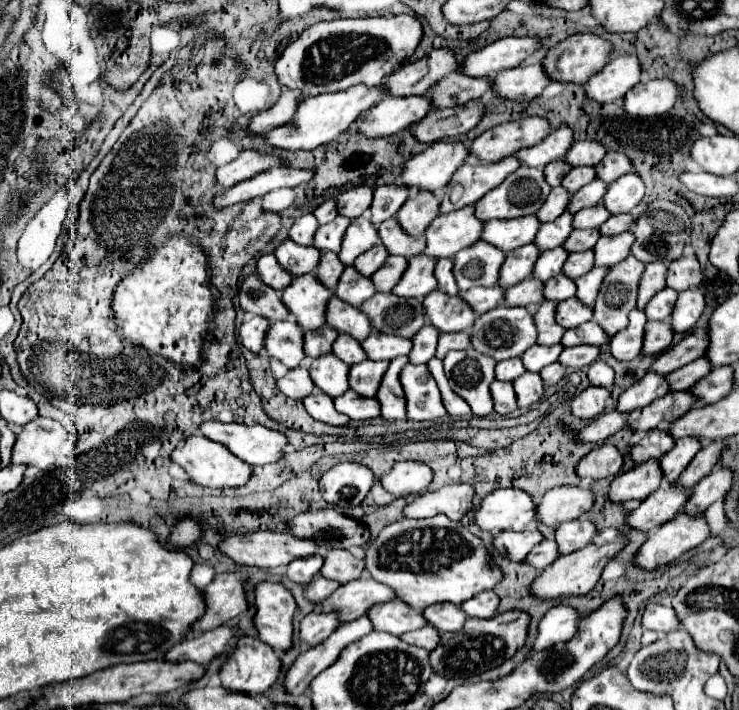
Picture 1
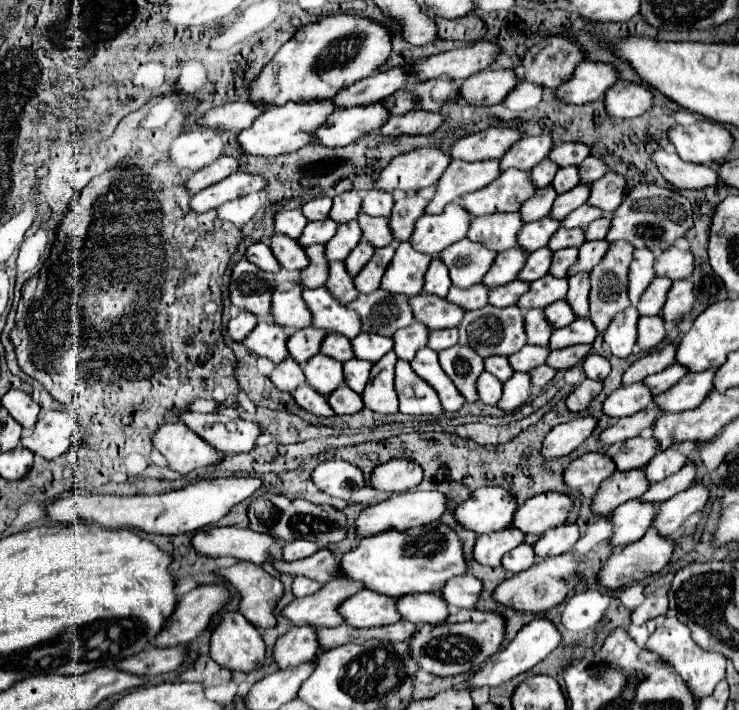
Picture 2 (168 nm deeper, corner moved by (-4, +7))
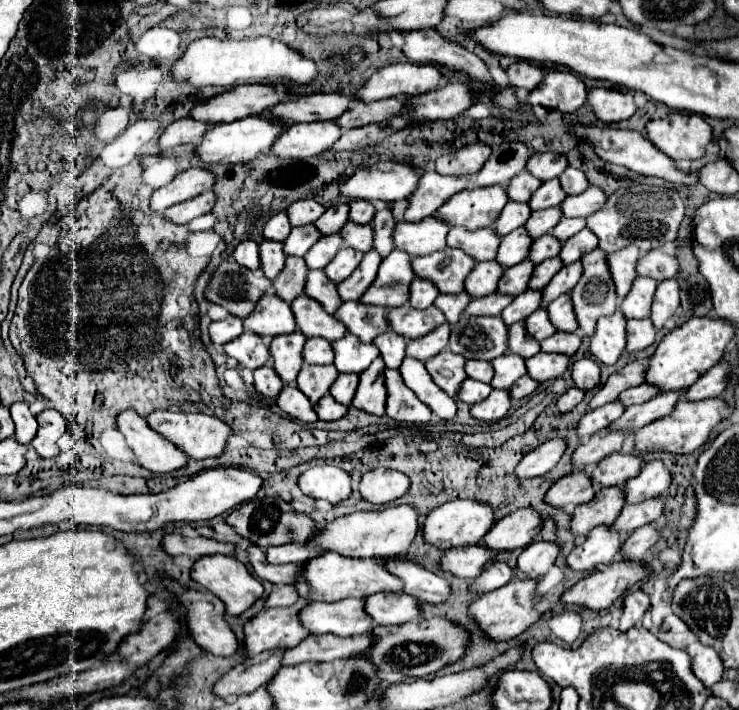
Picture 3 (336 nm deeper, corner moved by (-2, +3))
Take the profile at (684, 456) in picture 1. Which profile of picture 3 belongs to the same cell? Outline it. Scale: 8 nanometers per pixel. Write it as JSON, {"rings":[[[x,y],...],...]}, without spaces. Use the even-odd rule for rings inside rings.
{"rings":[[[660,460],[648,462],[648,464],[644,464],[644,468],[640,470],[638,476],[630,478],[624,484],[624,488],[622,488],[624,500],[628,504],[638,504],[638,502],[644,502],[650,498],[660,498],[668,492],[670,480],[672,480],[672,476]]]}

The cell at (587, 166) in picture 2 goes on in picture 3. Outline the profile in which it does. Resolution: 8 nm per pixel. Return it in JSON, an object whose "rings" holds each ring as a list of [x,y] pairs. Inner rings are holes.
{"rings":[[[566,168],[562,174],[560,174],[560,184],[562,184],[562,190],[572,196],[572,194],[580,194],[584,192],[590,184],[584,176],[584,172],[576,170],[576,168]]]}

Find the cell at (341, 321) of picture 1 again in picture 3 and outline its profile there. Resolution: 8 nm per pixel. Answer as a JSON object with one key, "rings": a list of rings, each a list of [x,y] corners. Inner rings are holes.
{"rings":[[[302,294],[302,296],[294,298],[294,302],[290,306],[294,312],[296,324],[304,336],[308,336],[308,338],[320,336],[320,338],[326,338],[328,342],[334,342],[346,334],[344,324],[336,322],[334,316],[324,312],[320,308],[320,304],[316,304],[316,300]]]}

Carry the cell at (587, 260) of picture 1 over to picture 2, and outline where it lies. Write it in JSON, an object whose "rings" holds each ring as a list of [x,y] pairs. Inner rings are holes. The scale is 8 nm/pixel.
{"rings":[[[564,248],[554,252],[550,274],[556,278],[568,278],[568,270],[576,260],[578,260],[578,248]]]}

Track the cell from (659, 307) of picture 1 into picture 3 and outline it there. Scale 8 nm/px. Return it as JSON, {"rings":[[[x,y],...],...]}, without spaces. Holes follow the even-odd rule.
{"rings":[[[636,276],[628,296],[620,304],[620,310],[624,312],[626,318],[648,318],[656,284],[658,284],[656,280]]]}

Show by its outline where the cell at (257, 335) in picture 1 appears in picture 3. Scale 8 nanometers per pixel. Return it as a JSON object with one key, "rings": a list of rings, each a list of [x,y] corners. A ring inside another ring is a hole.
{"rings":[[[226,316],[224,320],[210,322],[208,332],[210,332],[212,344],[226,344],[228,340],[234,340],[236,336],[240,336],[240,332],[244,332],[244,328],[242,328],[242,320],[238,316]]]}

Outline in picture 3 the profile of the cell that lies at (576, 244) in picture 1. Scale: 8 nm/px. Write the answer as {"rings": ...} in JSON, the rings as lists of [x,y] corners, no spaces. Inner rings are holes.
{"rings":[[[544,234],[542,238],[532,242],[530,252],[528,252],[528,260],[532,264],[540,264],[540,262],[544,262],[548,258],[558,256],[558,252],[560,252],[560,242],[552,234]]]}

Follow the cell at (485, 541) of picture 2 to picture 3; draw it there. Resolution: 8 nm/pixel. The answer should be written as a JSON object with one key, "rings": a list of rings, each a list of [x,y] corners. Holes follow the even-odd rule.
{"rings":[[[480,546],[452,548],[444,552],[440,560],[440,570],[456,578],[472,578],[472,576],[478,576],[492,558],[494,558],[494,552],[488,552]]]}

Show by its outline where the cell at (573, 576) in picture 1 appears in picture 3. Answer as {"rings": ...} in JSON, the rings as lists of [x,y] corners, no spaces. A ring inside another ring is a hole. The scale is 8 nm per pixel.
{"rings":[[[512,580],[504,588],[498,588],[496,592],[488,592],[488,596],[480,596],[476,602],[470,604],[468,614],[478,624],[478,628],[484,632],[484,636],[492,642],[504,642],[510,638],[520,636],[530,624],[534,624],[540,614],[534,608],[534,590],[536,580]]]}

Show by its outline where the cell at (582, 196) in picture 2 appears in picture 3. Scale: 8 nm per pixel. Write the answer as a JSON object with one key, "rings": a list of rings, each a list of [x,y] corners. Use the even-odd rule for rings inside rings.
{"rings":[[[558,206],[556,208],[548,208],[548,210],[540,210],[540,212],[532,212],[532,216],[524,224],[524,228],[526,228],[528,236],[532,240],[536,240],[536,238],[548,234],[560,222],[560,218],[562,218],[562,212],[560,212]]]}

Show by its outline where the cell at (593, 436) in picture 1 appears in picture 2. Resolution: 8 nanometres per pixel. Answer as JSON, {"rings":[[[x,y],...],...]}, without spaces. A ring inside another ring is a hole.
{"rings":[[[578,416],[566,424],[558,424],[552,428],[544,440],[542,454],[546,458],[562,458],[574,452],[598,426],[598,418],[594,416]]]}

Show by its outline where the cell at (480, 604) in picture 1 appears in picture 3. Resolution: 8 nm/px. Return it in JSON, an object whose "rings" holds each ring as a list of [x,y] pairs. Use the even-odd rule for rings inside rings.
{"rings":[[[402,558],[386,560],[386,570],[404,582],[402,592],[418,598],[420,602],[440,604],[448,598],[448,592],[450,592],[448,580],[440,574],[432,574],[424,570],[414,562],[408,562]]]}

